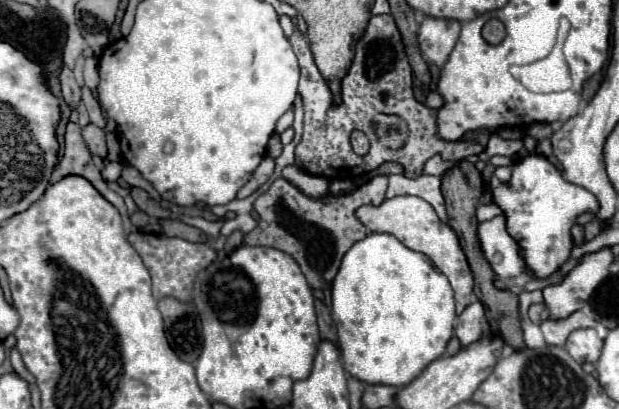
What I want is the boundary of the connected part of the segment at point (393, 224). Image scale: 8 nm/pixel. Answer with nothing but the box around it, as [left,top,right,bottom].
[355,196,475,314]

